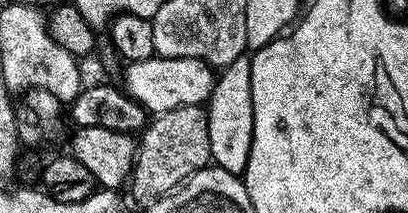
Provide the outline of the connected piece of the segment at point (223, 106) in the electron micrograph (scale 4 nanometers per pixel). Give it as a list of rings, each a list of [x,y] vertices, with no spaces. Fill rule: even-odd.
[[[240,59],[218,74],[211,98],[205,106],[209,123],[211,160],[218,168],[236,175],[247,169],[253,147],[253,95],[251,94],[251,62]]]

